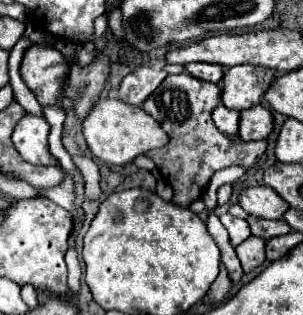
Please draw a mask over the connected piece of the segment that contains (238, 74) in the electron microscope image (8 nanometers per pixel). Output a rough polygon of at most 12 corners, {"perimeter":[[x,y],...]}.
{"perimeter":[[242,64],[228,68],[222,102],[230,110],[260,104],[276,74]]}

